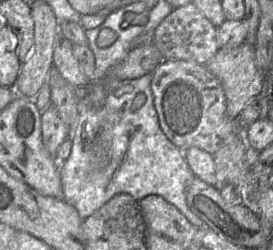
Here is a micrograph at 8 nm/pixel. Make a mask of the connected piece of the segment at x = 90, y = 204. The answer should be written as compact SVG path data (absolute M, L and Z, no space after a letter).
M152 73L136 79L107 79L107 97L102 108L90 106L85 95L79 103L76 126L71 132L72 150L68 159L60 164L62 184L61 198L73 206L84 221L99 210L113 196L120 193L130 194L140 201L149 195L158 195L174 205L186 219L195 226L207 226L187 205L186 188L195 177L184 153L176 147L163 133L154 107L151 90Z

